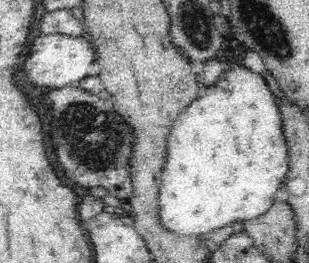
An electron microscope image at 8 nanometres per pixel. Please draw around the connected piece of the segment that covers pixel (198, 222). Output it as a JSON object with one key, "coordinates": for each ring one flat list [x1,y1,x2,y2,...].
{"coordinates":[[231,62,225,65,222,75,211,84,207,85,203,96,197,96,191,104,184,108,179,114,175,124,171,127,171,132,167,136,167,158,162,173,162,185,159,193,159,217,163,221,165,227,175,231,175,233,201,235,215,231,231,222,242,222,243,219,252,219,257,215,266,211,275,200,275,193,282,188,284,177,288,172,288,154,289,148,284,136,282,122,282,113,279,101,276,95,271,91,271,86,267,82,267,78,259,72,253,72,251,68,239,64,239,62]]}

